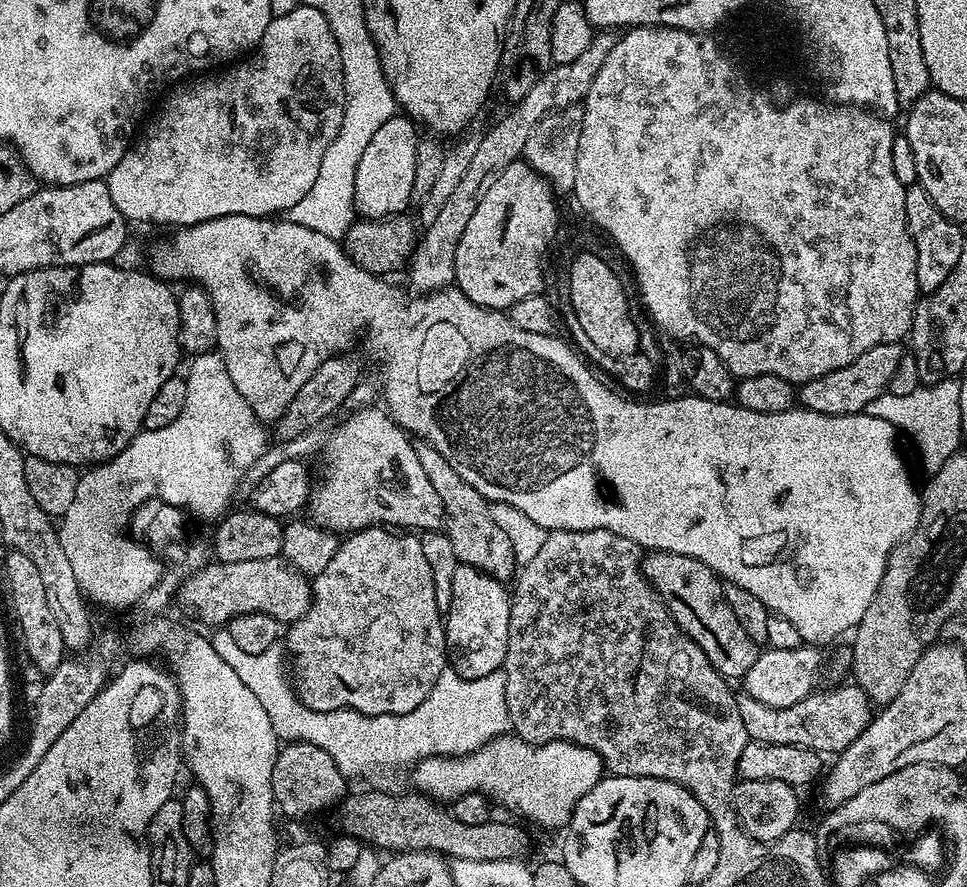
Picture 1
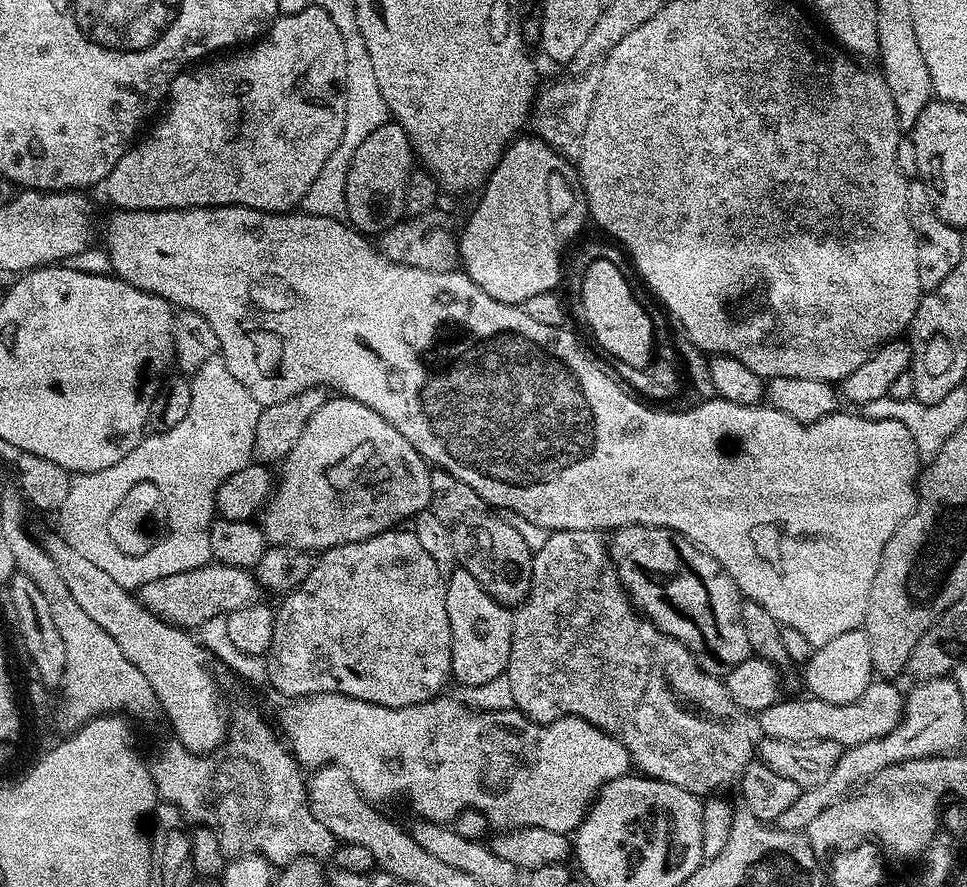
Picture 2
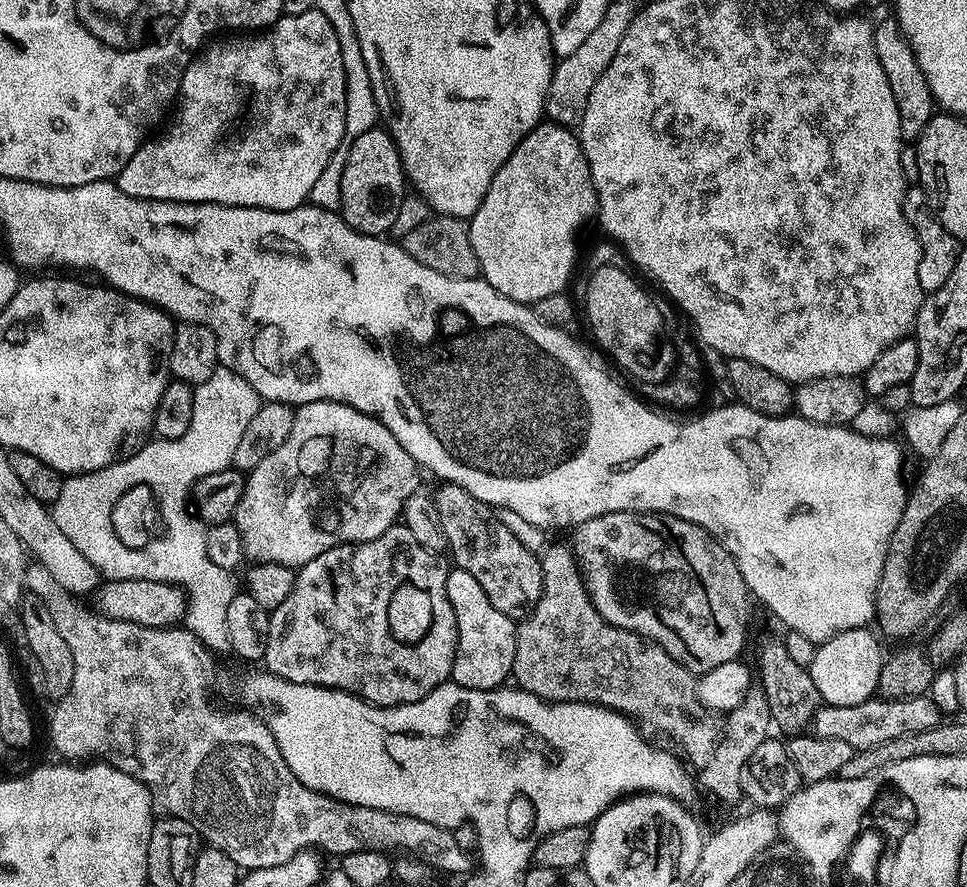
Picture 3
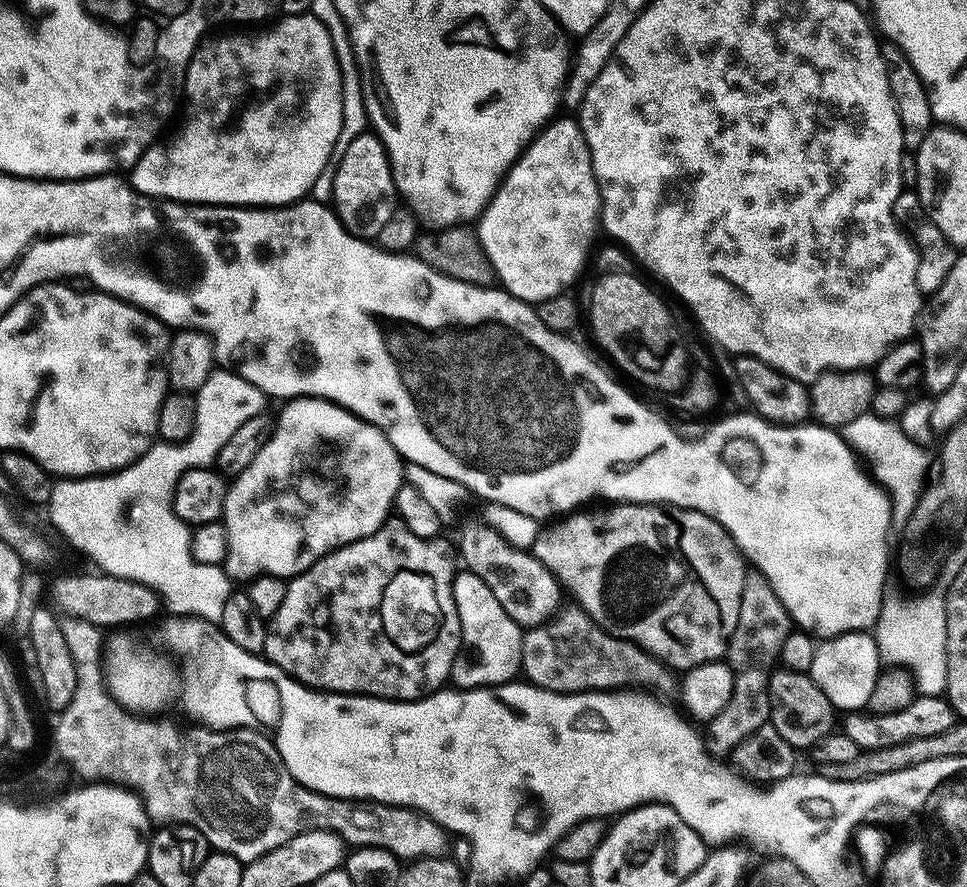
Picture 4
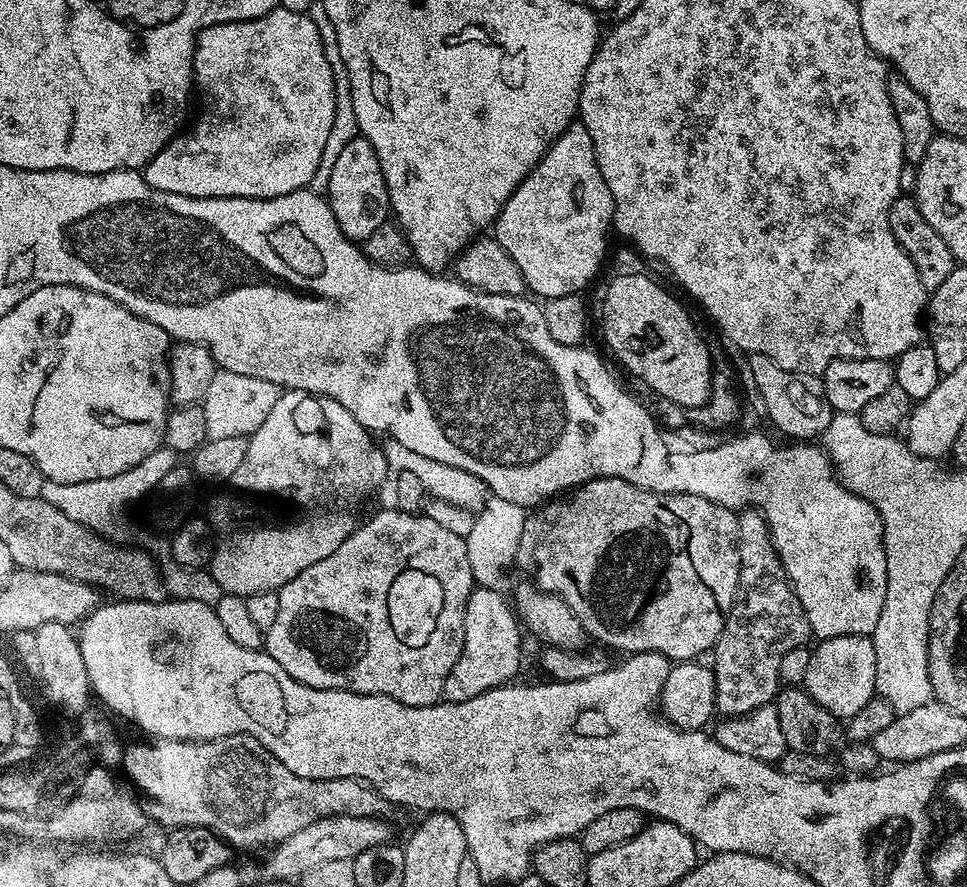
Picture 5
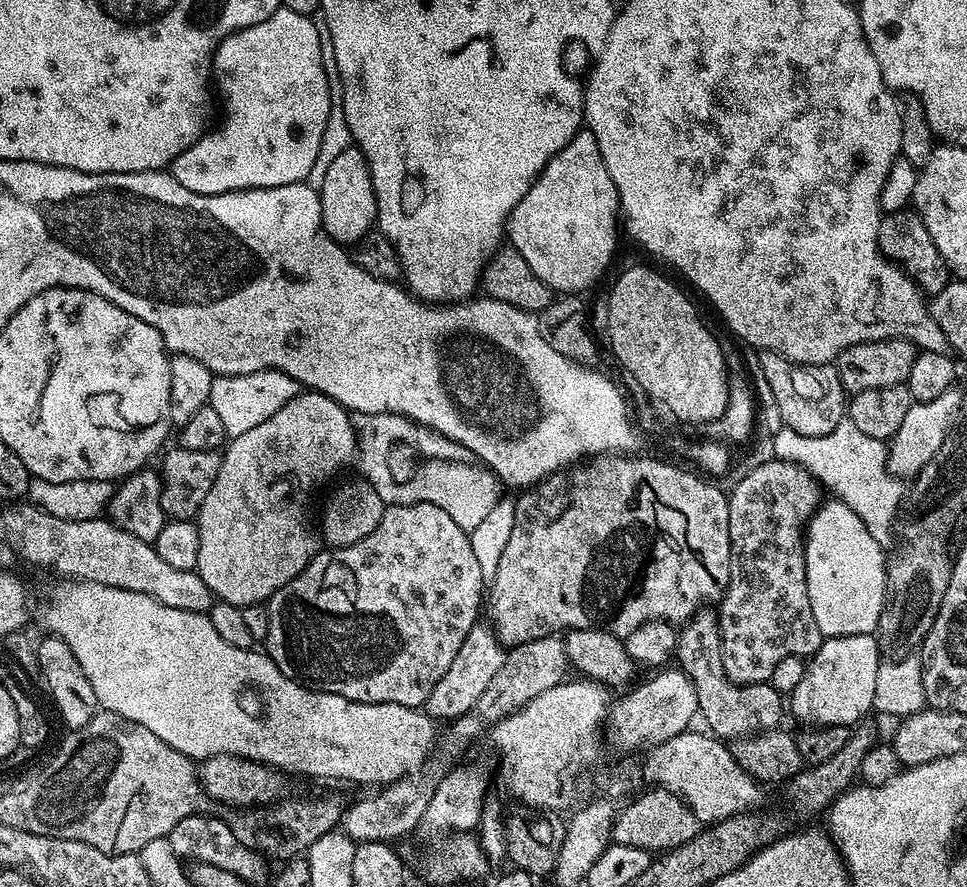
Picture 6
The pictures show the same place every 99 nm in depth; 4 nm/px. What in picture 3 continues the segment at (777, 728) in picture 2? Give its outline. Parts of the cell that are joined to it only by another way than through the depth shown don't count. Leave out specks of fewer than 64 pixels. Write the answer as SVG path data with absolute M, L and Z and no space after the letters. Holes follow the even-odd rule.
M925 694L905 700L873 698L854 706L824 704L816 712L810 728L822 738L838 738L847 742L853 750L878 746L878 742L890 742L890 738L898 738L902 734L918 734L918 730L930 730L941 723L940 708L930 697Z

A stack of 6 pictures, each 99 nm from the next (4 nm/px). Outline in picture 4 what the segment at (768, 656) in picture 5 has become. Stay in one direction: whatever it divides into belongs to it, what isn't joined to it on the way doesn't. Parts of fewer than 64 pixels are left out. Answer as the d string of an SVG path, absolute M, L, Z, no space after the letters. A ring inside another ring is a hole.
M745 571L738 626L734 626L734 634L726 645L726 663L733 678L732 697L730 702L726 702L726 706L722 706L719 714L706 724L706 743L713 756L727 757L734 750L734 746L769 723L768 677L780 659L782 642L786 642L793 630L794 625L788 617L786 606L782 606L770 582L766 582L766 578L760 572Z

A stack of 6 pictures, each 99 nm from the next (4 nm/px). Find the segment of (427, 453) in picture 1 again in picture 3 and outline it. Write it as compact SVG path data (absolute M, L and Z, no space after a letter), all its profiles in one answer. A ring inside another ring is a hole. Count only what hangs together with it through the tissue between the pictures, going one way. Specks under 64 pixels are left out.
M444 482L439 487L434 492L434 499L442 518L442 530L446 530L447 551L452 552L456 559L455 567L466 570L466 574L478 581L478 586L486 590L486 598L490 598L502 614L514 622L523 620L536 609L536 603L544 592L540 556L526 550L526 546L522 546L522 542L502 526L492 505L483 504L457 484Z

